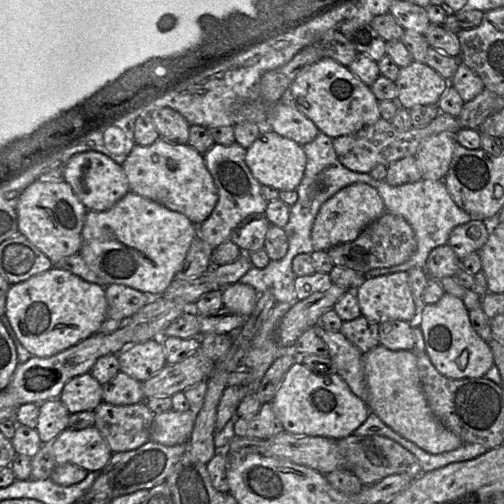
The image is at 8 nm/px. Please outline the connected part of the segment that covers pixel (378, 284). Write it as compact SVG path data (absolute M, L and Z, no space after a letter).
M408 271L378 277L366 277L354 290L361 313L377 323L384 319L404 320L420 326L423 300L415 302Z

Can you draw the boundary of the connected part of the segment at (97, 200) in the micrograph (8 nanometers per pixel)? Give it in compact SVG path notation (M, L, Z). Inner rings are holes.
M95 151L72 156L64 170L64 181L71 186L88 211L107 211L130 191L123 167L106 155Z

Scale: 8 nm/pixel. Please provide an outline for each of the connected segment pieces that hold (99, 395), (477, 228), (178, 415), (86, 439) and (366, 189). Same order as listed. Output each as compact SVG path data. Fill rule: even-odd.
M91 372L70 379L58 398L70 413L94 411L103 401L102 384Z
M471 219L466 224L456 226L450 233L449 245L462 261L469 254L479 252L488 240L491 225L496 221Z
M169 410L161 414L155 414L150 440L164 446L187 444L189 441L197 412L191 410L178 412Z
M96 426L81 430L70 427L52 442L56 465L72 463L87 471L101 471L109 462L112 451Z
M357 182L340 189L321 205L315 217L311 230L314 251L327 251L333 246L354 241L369 224L385 212L381 196L370 185Z

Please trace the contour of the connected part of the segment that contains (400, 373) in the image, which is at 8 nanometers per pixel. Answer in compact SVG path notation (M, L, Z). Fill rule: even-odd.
M380 344L364 354L363 366L368 388L367 405L392 430L431 454L449 452L464 444L431 411L421 387L414 351L392 351Z

